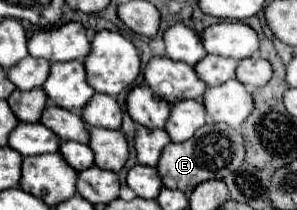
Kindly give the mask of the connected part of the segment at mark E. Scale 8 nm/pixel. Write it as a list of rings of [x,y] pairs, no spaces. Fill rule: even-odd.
[[[208,123],[200,127],[192,139],[184,143],[170,143],[158,161],[158,173],[166,189],[180,189],[190,193],[198,183],[208,179],[224,179],[228,173],[236,171],[244,159],[244,137],[240,131],[228,125]]]

